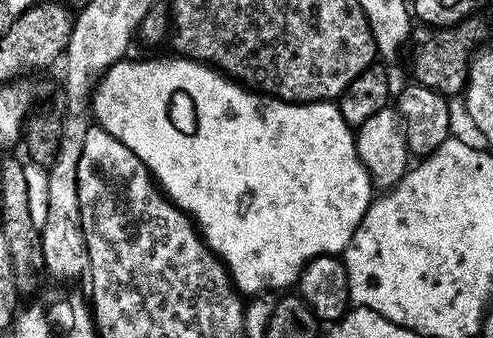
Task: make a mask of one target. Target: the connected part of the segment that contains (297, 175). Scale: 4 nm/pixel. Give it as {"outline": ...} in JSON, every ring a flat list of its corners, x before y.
{"outline":[[126,57,105,70,104,75,108,77,109,83,101,105,101,116,95,120,96,126,111,133,111,137,123,141,123,145,127,145,127,149,131,149,131,153,135,153,135,157,139,157,139,161,147,165,157,186,164,191,166,199,193,220,197,230,201,232,201,238,205,240,205,246,225,264,233,286,242,296,252,297,292,288,301,276,305,264,315,257,340,256,351,241,353,230,359,225,363,213,375,198,375,184,363,163,359,161,354,128,349,127,347,121,343,121,340,106,333,101,285,103,282,99,274,99,272,95,262,95,228,75,222,75,217,68,207,63,197,63,184,57,172,58,141,59,138,63,132,63,132,58]]}

